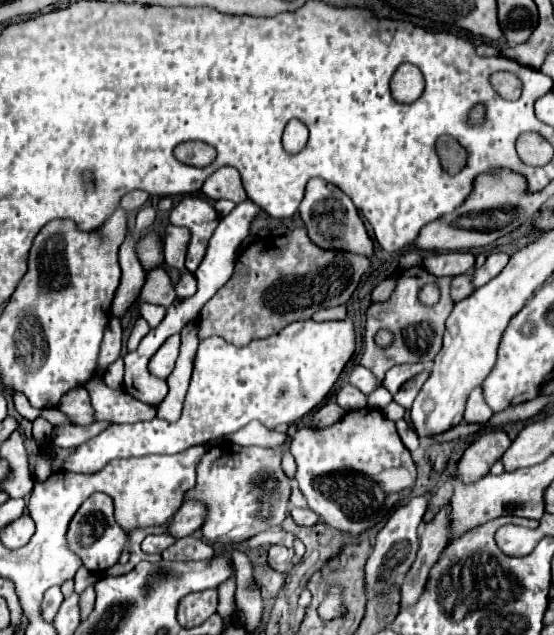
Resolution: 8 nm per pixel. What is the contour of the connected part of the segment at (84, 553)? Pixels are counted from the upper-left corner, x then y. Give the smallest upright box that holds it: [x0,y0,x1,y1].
[66,494,126,574]

